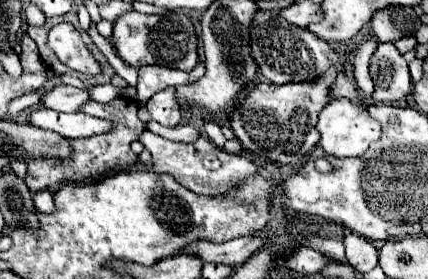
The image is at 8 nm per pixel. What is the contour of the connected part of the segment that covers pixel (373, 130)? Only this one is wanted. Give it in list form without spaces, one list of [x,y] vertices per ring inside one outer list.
[[[345,99],[339,101],[329,101],[323,111],[319,113],[319,123],[317,123],[317,131],[321,135],[319,147],[333,157],[359,157],[363,155],[369,145],[379,139],[381,135],[381,127],[377,121],[373,121],[367,115],[367,109],[359,109],[353,103],[347,103]]]

